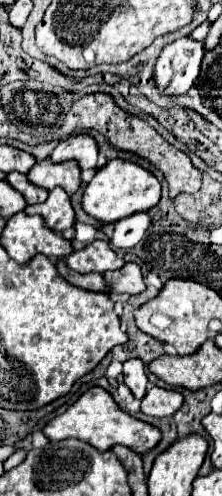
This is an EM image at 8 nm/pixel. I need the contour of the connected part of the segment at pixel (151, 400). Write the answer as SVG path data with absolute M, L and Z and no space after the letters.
M151 387L141 401L141 411L151 417L171 417L183 405L181 393L173 389Z

